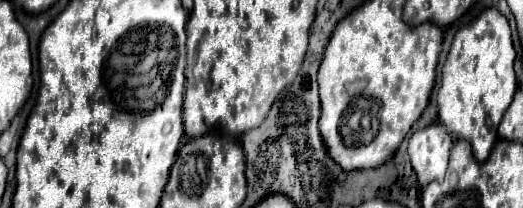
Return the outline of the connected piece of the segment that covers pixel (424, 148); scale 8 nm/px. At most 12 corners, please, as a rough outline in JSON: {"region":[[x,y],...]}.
{"region":[[443,123],[411,135],[419,185],[443,177],[453,137]]}

